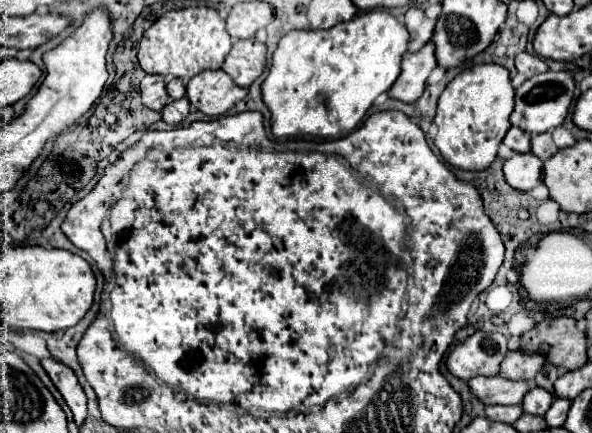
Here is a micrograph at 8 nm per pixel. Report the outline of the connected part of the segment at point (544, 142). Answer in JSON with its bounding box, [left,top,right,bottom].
[532,132,558,160]

